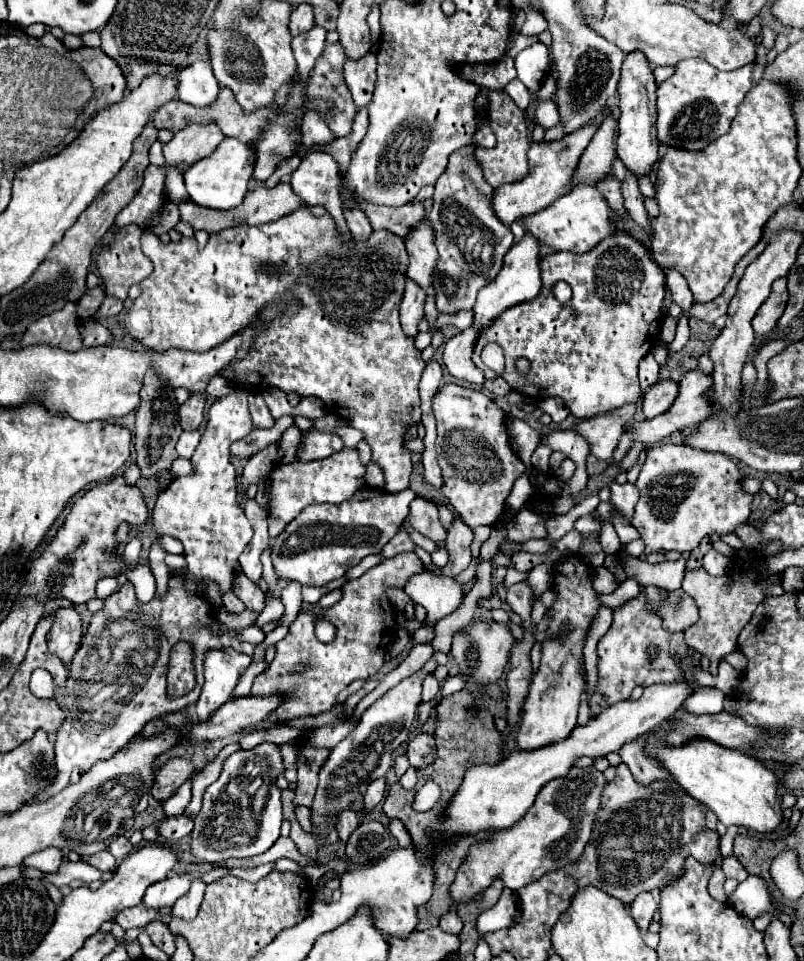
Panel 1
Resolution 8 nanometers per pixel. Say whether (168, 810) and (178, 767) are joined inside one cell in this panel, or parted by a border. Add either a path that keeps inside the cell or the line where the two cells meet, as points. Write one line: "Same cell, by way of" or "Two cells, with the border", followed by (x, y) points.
Two cells, with the border (163, 803), (165, 802), (165, 800), (171, 798), (171, 796), (174, 796), (177, 793), (177, 790), (185, 782), (187, 782), (187, 780), (191, 779)

